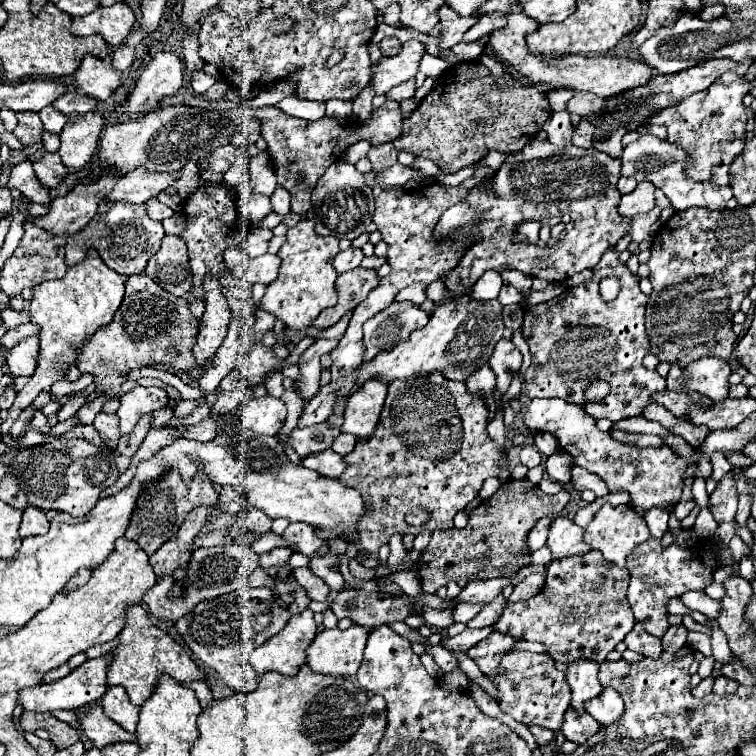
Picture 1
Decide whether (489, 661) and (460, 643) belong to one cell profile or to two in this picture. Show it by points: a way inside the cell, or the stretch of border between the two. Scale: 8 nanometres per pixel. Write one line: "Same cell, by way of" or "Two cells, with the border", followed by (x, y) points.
Two cells, with the border (467, 652), (470, 648), (472, 648), (472, 646), (479, 644), (482, 640), (484, 640), (484, 638), (487, 638), (492, 632), (494, 632), (495, 629)

